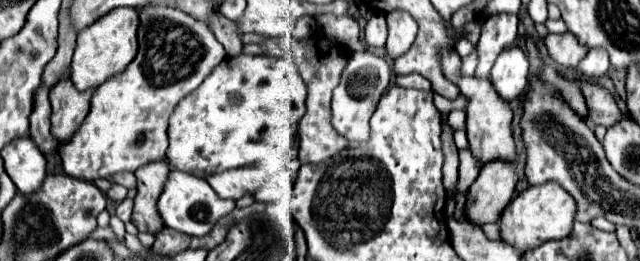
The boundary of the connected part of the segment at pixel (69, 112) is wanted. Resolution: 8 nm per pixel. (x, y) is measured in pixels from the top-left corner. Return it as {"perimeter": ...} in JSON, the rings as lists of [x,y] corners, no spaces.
{"perimeter":[[[60,80],[54,88],[50,88],[52,134],[58,138],[58,142],[68,140],[84,122],[94,90],[96,88],[88,88],[80,92],[70,80]]]}

